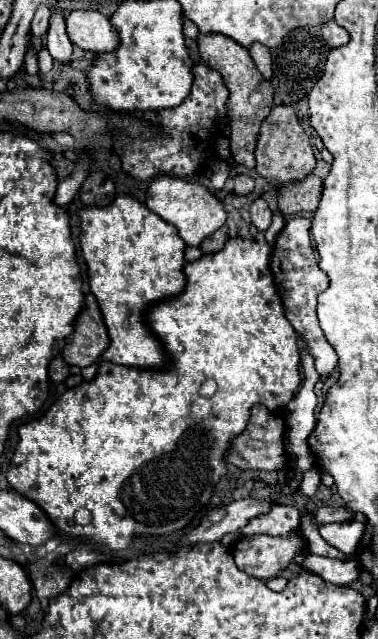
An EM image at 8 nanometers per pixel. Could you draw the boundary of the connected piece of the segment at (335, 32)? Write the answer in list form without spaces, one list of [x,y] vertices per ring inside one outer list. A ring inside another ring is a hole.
[[[334,19],[322,25],[322,37],[324,37],[324,41],[326,41],[330,47],[340,47],[340,45],[346,45],[346,41],[350,39],[348,31],[346,31],[344,27],[340,27]]]

